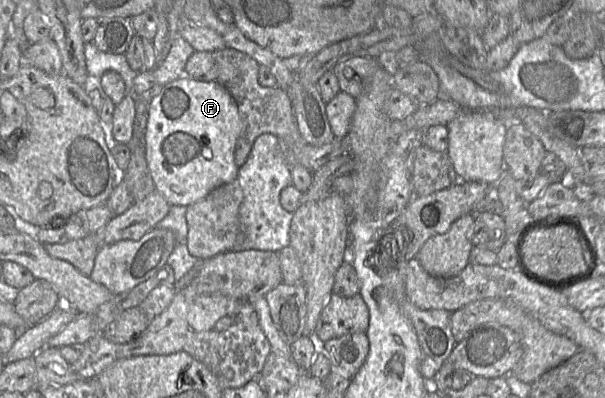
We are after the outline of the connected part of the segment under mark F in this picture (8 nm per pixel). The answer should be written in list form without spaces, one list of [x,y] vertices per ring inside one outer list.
[[[183,75],[181,78],[166,84],[162,90],[154,96],[148,104],[148,120],[145,131],[145,155],[154,181],[156,190],[172,205],[189,206],[204,199],[216,188],[235,181],[238,177],[239,168],[235,164],[235,146],[242,130],[242,121],[238,107],[230,93],[217,81],[198,81]]]

